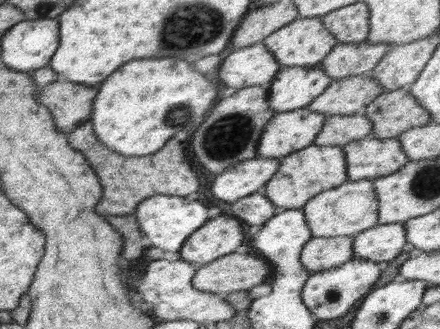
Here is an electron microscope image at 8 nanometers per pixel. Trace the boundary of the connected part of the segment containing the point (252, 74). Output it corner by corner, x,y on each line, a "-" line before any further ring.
258,42
229,54
221,63
215,79
236,91
248,86
268,86
281,67
264,42

